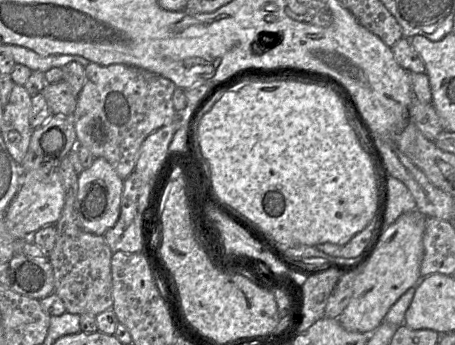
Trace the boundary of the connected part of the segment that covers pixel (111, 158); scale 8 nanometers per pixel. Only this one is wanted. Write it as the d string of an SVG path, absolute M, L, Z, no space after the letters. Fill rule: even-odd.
M90 62L72 116L77 145L86 146L95 158L105 158L126 179L135 169L142 142L176 116L172 100L176 87L170 79L144 69Z

